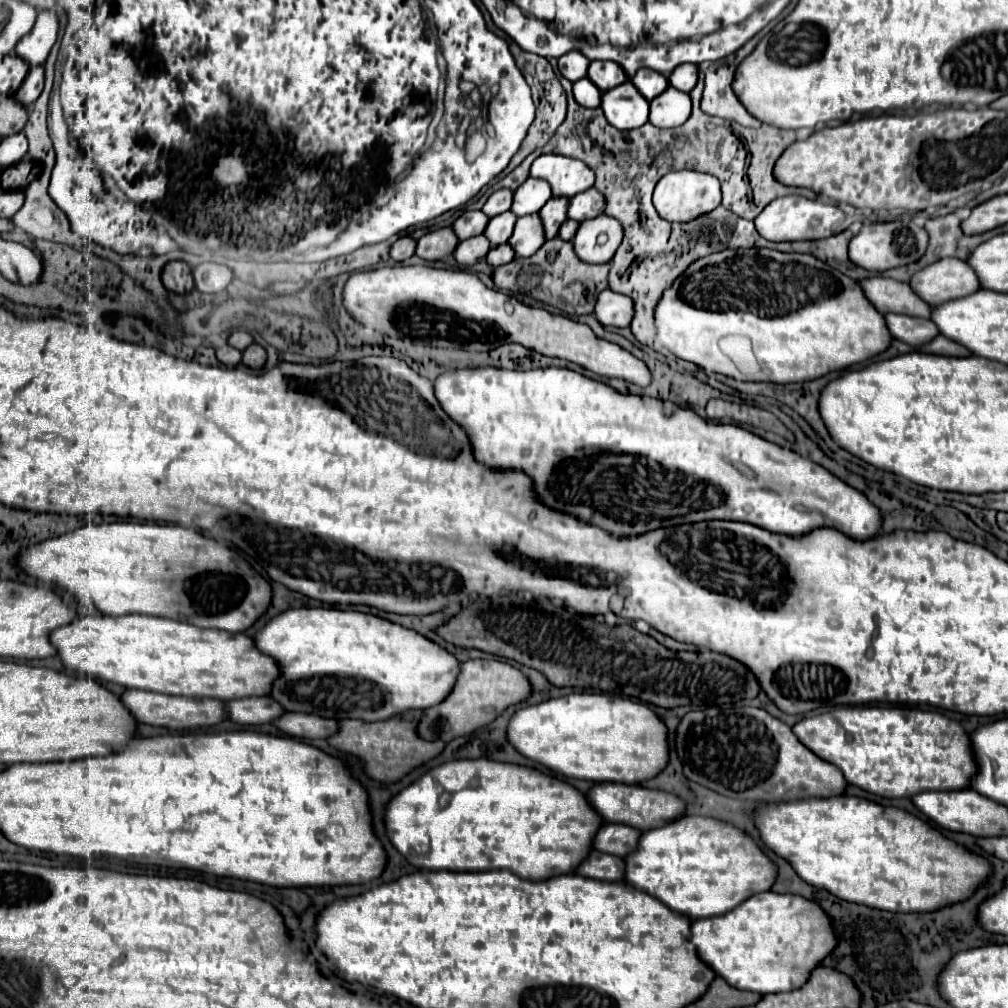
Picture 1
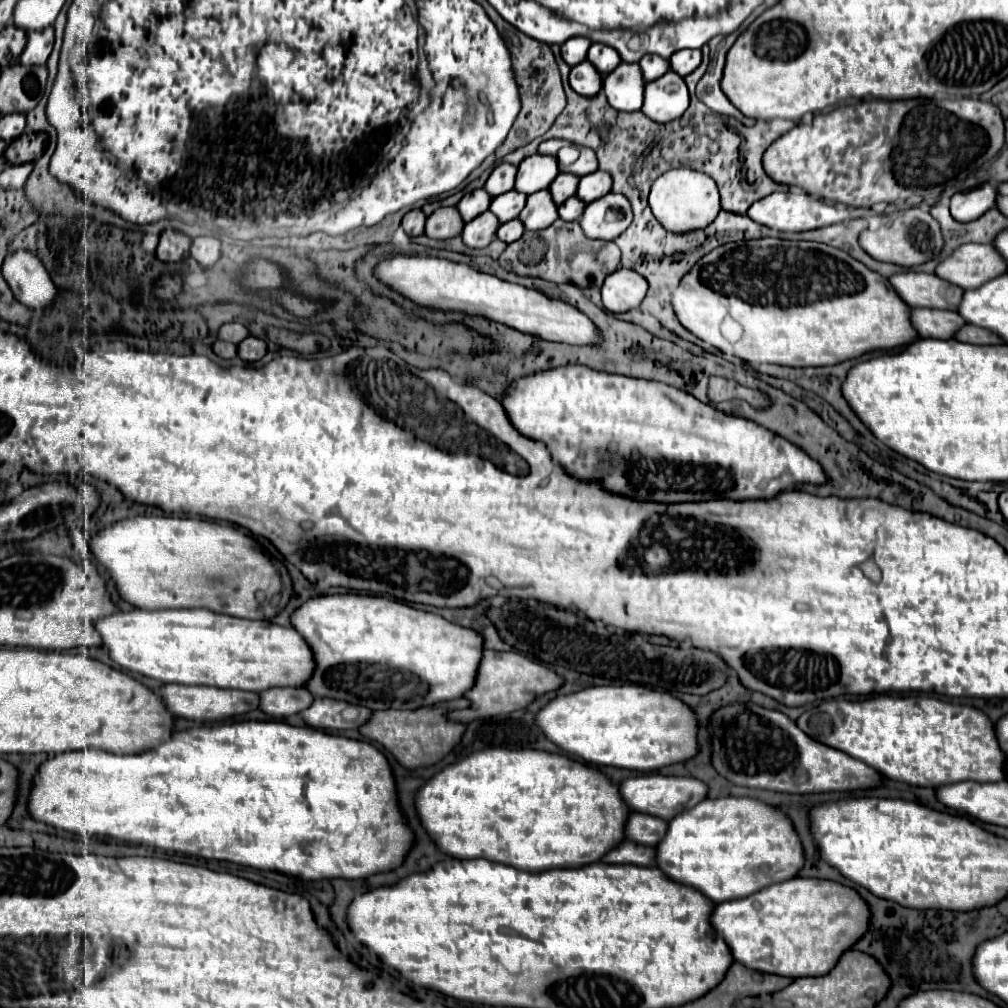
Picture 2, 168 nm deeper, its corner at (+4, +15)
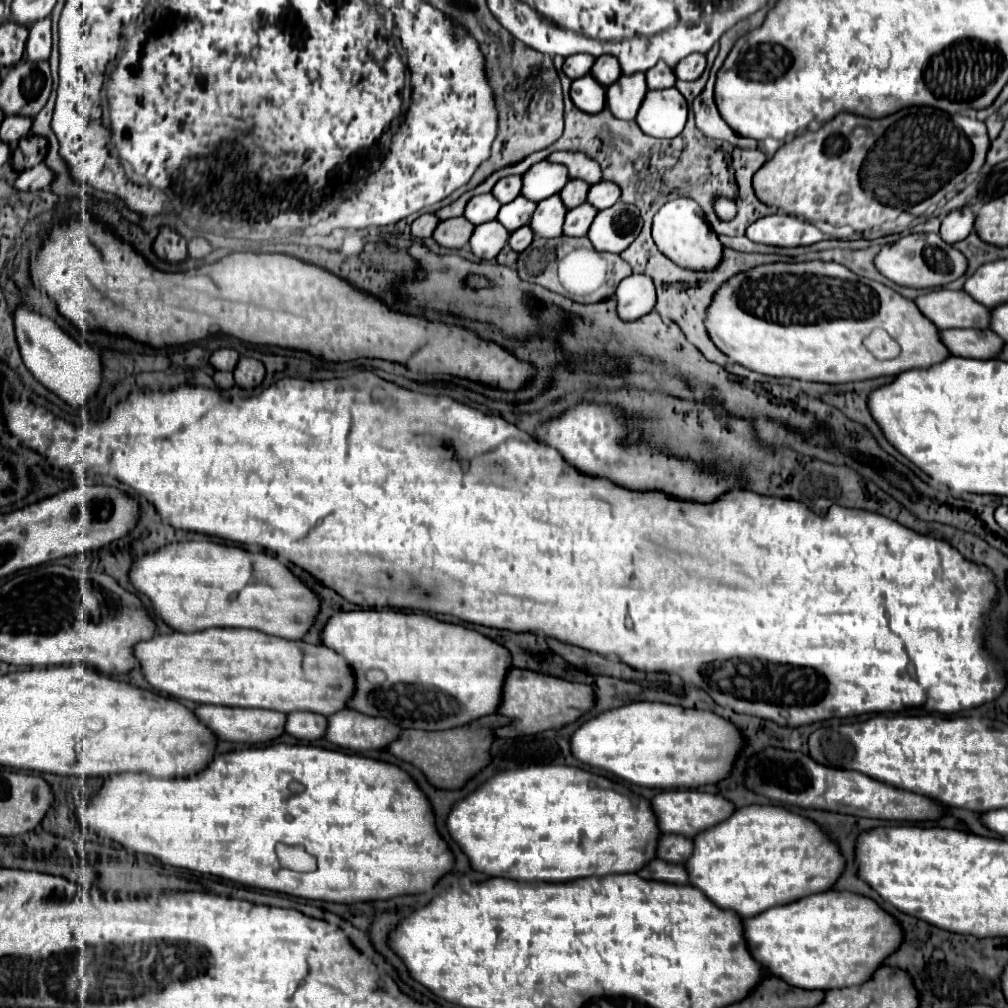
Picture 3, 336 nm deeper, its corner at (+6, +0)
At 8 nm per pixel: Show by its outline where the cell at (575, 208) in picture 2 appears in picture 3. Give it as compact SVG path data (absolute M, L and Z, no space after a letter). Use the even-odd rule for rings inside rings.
M588 202L580 204L578 208L568 210L566 222L564 222L564 234L566 236L586 236L596 214L598 214L598 210Z

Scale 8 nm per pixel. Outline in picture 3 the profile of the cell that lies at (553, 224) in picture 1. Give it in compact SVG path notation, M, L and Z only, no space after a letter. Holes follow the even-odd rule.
M574 178L566 184L566 188L560 192L562 196L562 202L568 210L580 206L586 202L586 196L588 196L588 190L590 190L590 184L586 180L580 180L580 178Z

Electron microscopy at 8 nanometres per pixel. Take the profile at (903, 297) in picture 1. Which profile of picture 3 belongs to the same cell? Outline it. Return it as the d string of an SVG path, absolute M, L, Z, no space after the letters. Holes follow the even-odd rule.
M934 290L916 298L918 308L928 316L940 330L946 328L988 328L992 310L976 302L966 292Z

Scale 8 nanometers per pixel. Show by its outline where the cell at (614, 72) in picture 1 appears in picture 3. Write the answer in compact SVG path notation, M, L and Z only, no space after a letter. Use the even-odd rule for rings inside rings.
M600 56L600 58L596 58L590 74L602 86L610 86L610 84L614 84L622 76L622 70L620 70L620 64L618 64L618 60L614 56Z

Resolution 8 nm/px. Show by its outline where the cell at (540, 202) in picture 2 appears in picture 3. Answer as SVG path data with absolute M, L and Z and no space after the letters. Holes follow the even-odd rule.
M554 194L550 198L544 198L530 222L530 228L534 230L536 236L542 238L554 238L554 236L562 236L562 224L564 224L564 216L566 216L566 206L562 204L560 194Z

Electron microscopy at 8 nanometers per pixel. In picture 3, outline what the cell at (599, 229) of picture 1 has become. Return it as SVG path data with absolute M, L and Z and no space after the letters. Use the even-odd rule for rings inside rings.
M618 202L606 210L600 210L594 218L588 238L600 252L624 252L630 242L640 234L642 218L636 206Z

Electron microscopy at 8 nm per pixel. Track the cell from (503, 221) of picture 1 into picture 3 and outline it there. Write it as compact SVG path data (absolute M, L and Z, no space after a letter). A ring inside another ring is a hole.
M520 194L520 196L514 198L510 204L504 204L504 206L500 208L498 220L502 222L504 228L508 228L510 232L514 232L516 228L530 224L534 210L536 210L536 202L532 202L532 200L528 200L526 196Z

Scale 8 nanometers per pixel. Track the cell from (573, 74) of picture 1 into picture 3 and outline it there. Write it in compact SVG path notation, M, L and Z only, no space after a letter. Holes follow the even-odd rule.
M574 54L574 56L568 56L566 62L564 62L564 74L570 78L570 80L576 80L576 78L582 78L590 72L594 64L594 58L588 56L588 54Z

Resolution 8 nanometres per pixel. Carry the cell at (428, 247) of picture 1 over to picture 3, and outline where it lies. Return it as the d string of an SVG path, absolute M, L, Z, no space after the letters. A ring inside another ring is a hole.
M464 216L450 218L438 224L438 228L434 230L434 240L446 248L462 248L468 244L472 232L474 224L468 222Z

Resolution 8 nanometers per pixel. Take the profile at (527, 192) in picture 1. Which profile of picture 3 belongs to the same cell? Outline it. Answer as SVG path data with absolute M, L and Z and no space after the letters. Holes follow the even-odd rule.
M548 160L534 164L522 178L522 194L530 196L532 202L540 202L552 194L558 194L570 180L568 168L564 168L564 164L552 164Z

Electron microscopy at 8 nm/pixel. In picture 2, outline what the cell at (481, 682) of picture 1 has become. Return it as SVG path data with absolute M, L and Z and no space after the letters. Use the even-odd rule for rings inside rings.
M484 649L482 659L478 665L476 681L474 685L464 693L464 697L472 703L468 709L462 711L452 711L448 713L448 719L458 721L458 723L470 723L476 717L492 717L500 713L510 713L516 709L526 707L536 695L554 691L562 685L562 679L542 663L534 663L528 657L520 653L504 653L504 651L492 651Z

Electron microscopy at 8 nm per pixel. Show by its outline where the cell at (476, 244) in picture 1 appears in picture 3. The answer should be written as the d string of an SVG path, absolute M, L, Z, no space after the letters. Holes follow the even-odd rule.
M490 220L486 224L476 226L470 238L470 246L480 260L492 260L504 248L508 238L510 238L510 232L498 220Z

